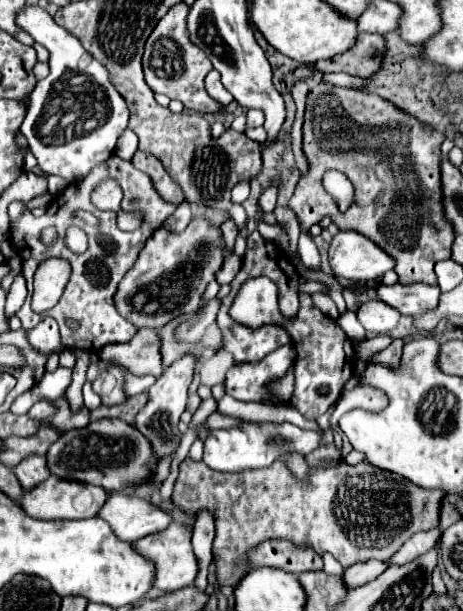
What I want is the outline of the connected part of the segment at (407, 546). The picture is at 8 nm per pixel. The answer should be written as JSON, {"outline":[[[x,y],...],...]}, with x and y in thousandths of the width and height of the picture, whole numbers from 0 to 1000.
{"outline":[[[942,863],[942,866],[933,866],[933,869],[916,869],[916,872],[903,872],[903,876],[886,879],[886,882],[873,889],[873,895],[842,915],[842,921],[847,921],[847,925],[873,925],[873,921],[881,921],[881,918],[894,918],[894,915],[907,912],[911,905],[929,902],[929,899],[942,892],[942,885],[946,885],[950,876],[955,876],[955,866]]]}

